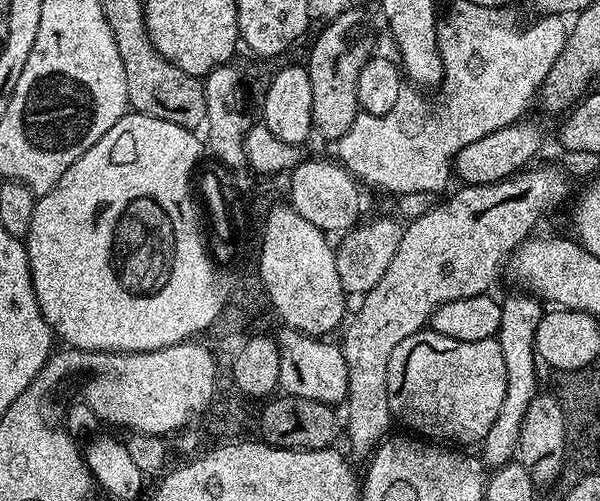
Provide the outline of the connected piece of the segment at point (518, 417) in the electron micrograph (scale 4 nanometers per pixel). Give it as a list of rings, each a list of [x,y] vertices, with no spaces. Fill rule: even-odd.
[[[531,293],[512,295],[500,303],[502,309],[502,325],[496,340],[500,343],[502,357],[506,361],[506,397],[502,401],[502,409],[498,409],[498,417],[494,425],[490,425],[490,433],[482,440],[482,462],[485,468],[495,469],[513,462],[520,442],[522,421],[526,417],[526,409],[530,401],[538,394],[536,387],[536,367],[538,356],[534,346],[538,321],[542,314],[541,300]]]

